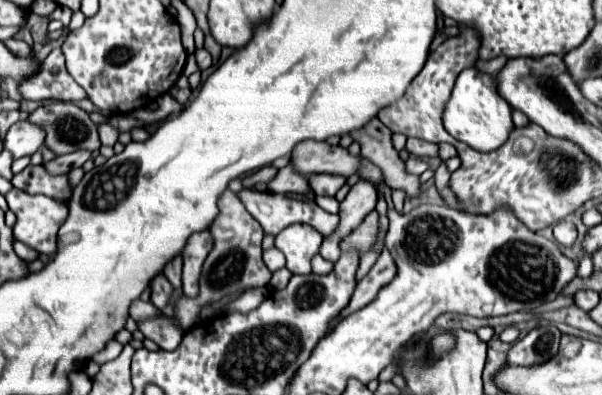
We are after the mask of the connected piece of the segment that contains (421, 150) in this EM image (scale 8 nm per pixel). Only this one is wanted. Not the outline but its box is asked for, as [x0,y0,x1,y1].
[406,139,438,157]

